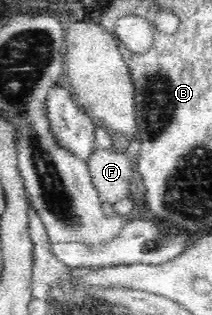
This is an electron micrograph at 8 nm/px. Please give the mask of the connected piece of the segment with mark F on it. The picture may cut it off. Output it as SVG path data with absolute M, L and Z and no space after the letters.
M94 148L87 158L88 173L101 204L114 204L124 198L130 198L134 161L130 155L109 149Z

